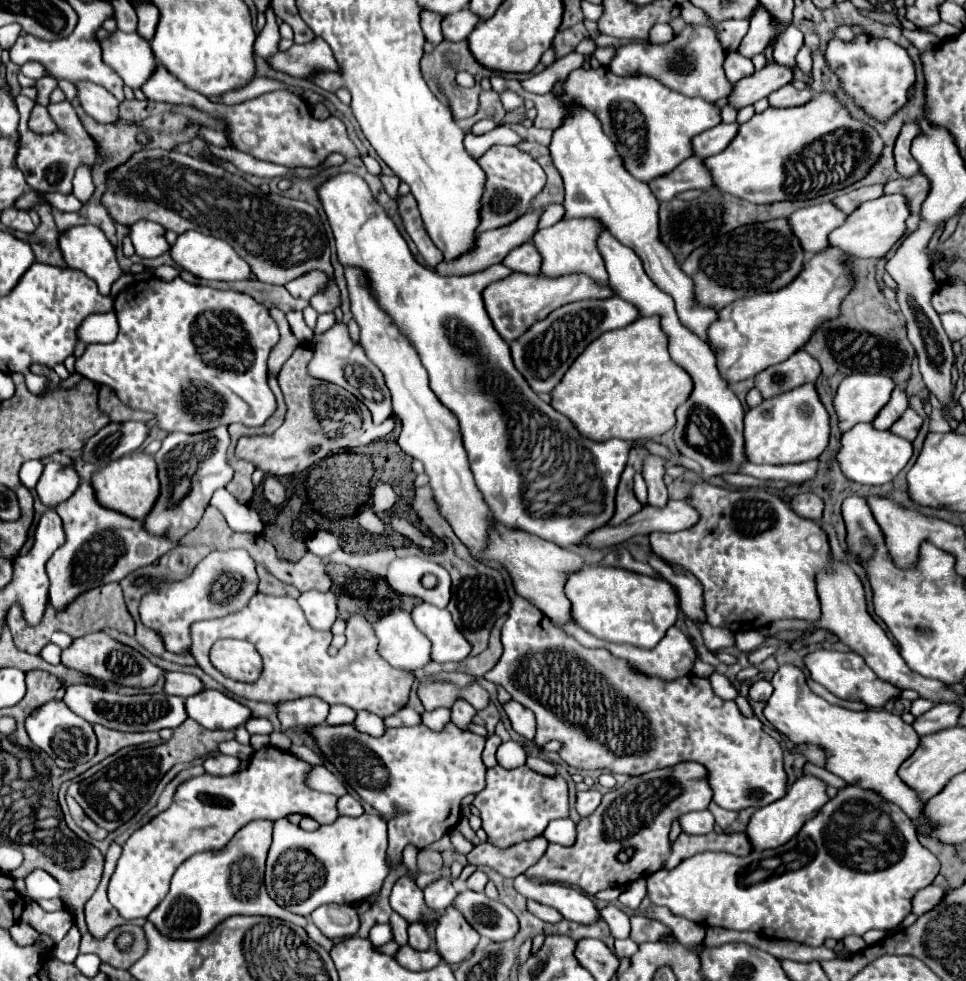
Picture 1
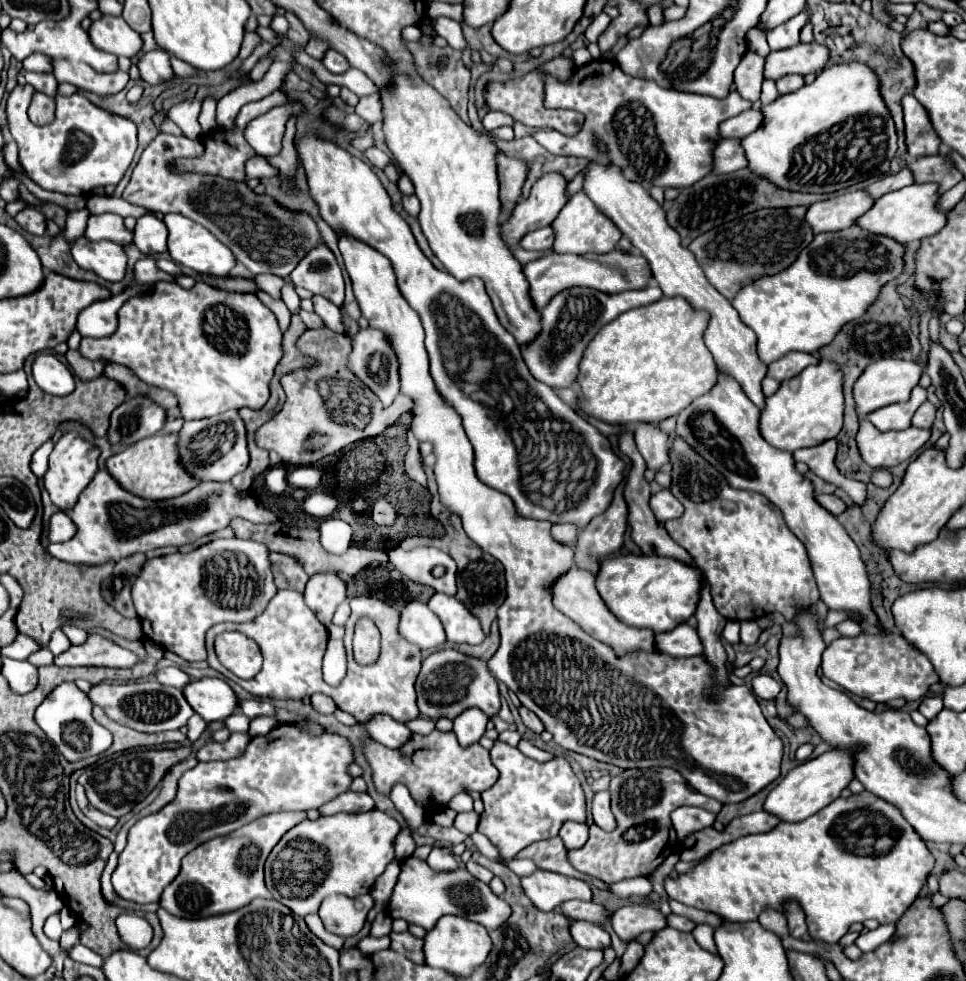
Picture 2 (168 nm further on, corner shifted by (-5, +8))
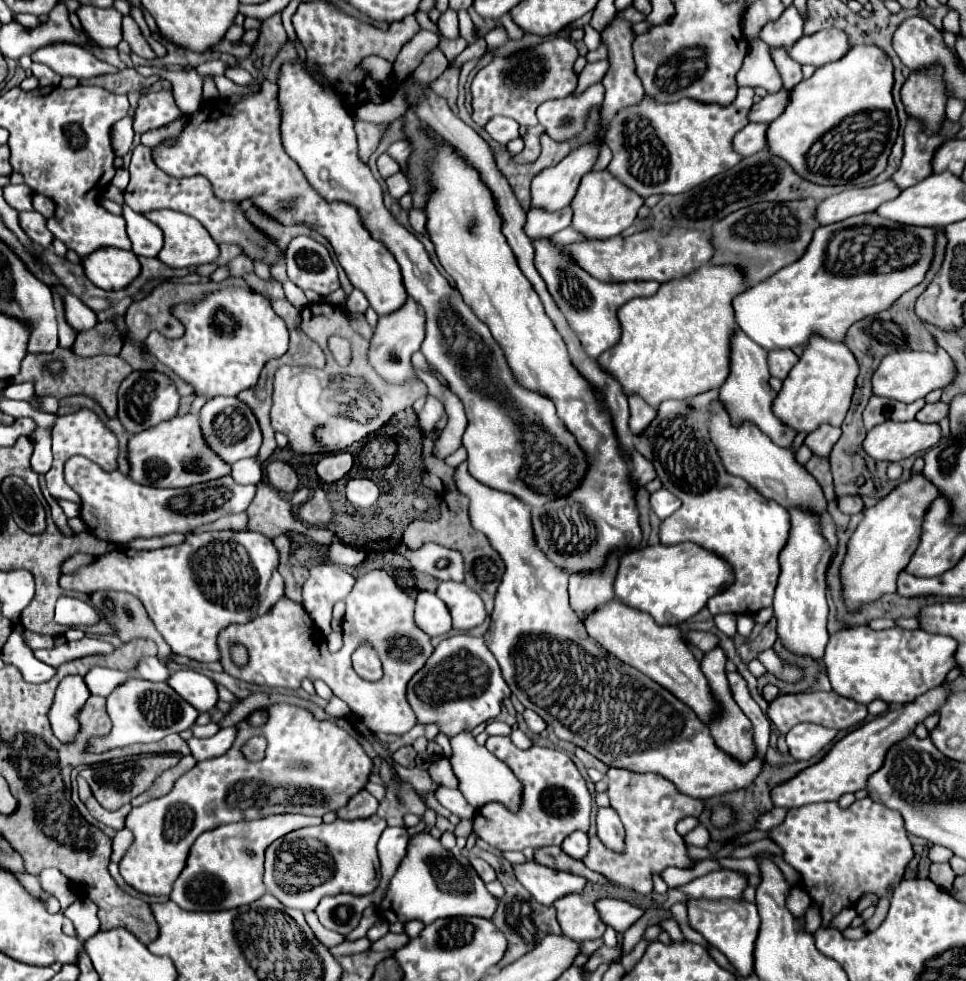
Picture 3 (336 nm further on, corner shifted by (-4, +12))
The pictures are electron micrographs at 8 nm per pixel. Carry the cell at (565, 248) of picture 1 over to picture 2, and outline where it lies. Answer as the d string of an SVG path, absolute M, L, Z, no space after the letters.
M583 190L569 198L569 202L563 206L563 210L559 212L559 216L555 218L551 226L557 232L553 250L559 254L571 254L571 252L573 254L587 254L587 252L605 254L605 252L615 250L615 244L623 236L619 228L603 212L599 212L599 208L593 204L593 200Z

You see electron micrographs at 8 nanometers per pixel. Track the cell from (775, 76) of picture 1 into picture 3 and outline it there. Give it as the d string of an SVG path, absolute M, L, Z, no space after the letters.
M832 28L832 30L820 30L812 36L802 36L794 46L788 48L788 54L798 64L812 64L818 68L842 58L848 50L850 46L844 32Z

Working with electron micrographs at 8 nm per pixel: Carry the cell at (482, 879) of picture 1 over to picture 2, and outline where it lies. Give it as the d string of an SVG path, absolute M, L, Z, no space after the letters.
M469 860L467 864L465 864L465 868L477 878L477 880L481 880L481 882L491 882L491 878L493 878L493 872L489 872L487 868L483 868L483 866L479 866L477 862L473 862L473 860Z

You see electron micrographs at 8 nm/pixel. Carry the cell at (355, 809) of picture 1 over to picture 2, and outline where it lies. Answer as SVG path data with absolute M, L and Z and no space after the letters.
M345 792L341 796L337 796L335 800L331 800L329 804L321 806L319 812L321 814L339 814L339 812L353 812L353 814L359 814L359 812L369 812L375 808L375 802L369 794L359 794L359 792Z

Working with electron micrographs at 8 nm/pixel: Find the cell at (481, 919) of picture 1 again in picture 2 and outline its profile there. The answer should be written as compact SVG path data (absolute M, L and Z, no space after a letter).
M409 856L401 864L401 874L387 904L387 914L391 918L403 918L409 924L417 924L425 930L433 930L437 920L445 914L463 916L467 920L483 924L487 930L493 930L509 918L509 904L503 898L495 896L489 884L483 884L477 878L469 876L465 868L457 868L451 872L435 872L425 860Z

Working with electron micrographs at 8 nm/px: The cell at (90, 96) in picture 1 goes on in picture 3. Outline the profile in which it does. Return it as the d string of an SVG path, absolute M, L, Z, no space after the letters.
M52 44L40 48L32 54L32 60L50 66L60 76L74 76L78 80L118 72L118 68L98 60L90 50L74 44Z

